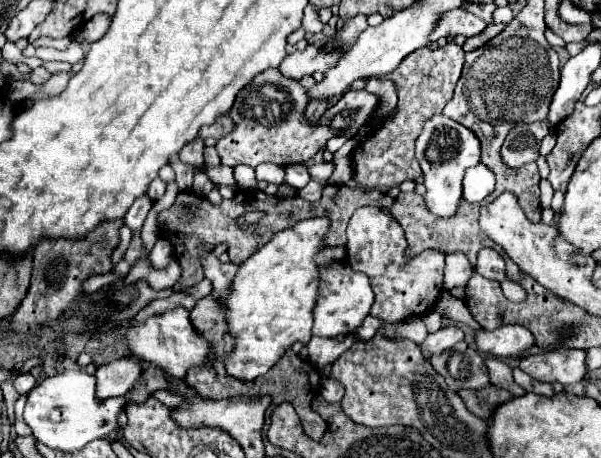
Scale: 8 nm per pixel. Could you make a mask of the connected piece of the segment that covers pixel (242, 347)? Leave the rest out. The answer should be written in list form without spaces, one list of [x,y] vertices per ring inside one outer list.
[[[306,218],[272,236],[254,256],[250,256],[232,282],[232,292],[222,302],[228,306],[226,320],[236,338],[234,352],[224,360],[230,376],[254,380],[266,374],[294,342],[308,344],[312,338],[314,304],[320,284],[320,266],[314,258],[326,248],[330,220]]]

